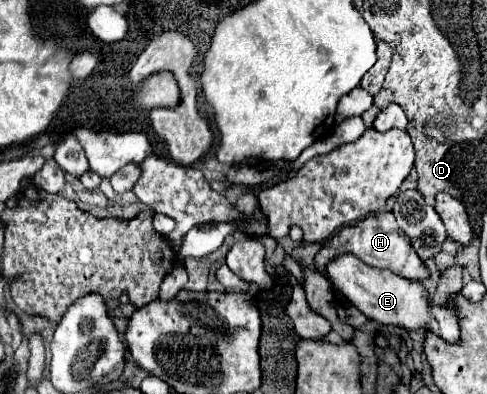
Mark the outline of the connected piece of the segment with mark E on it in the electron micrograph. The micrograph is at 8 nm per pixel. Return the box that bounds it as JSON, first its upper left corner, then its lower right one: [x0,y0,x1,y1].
[325,253,459,343]

